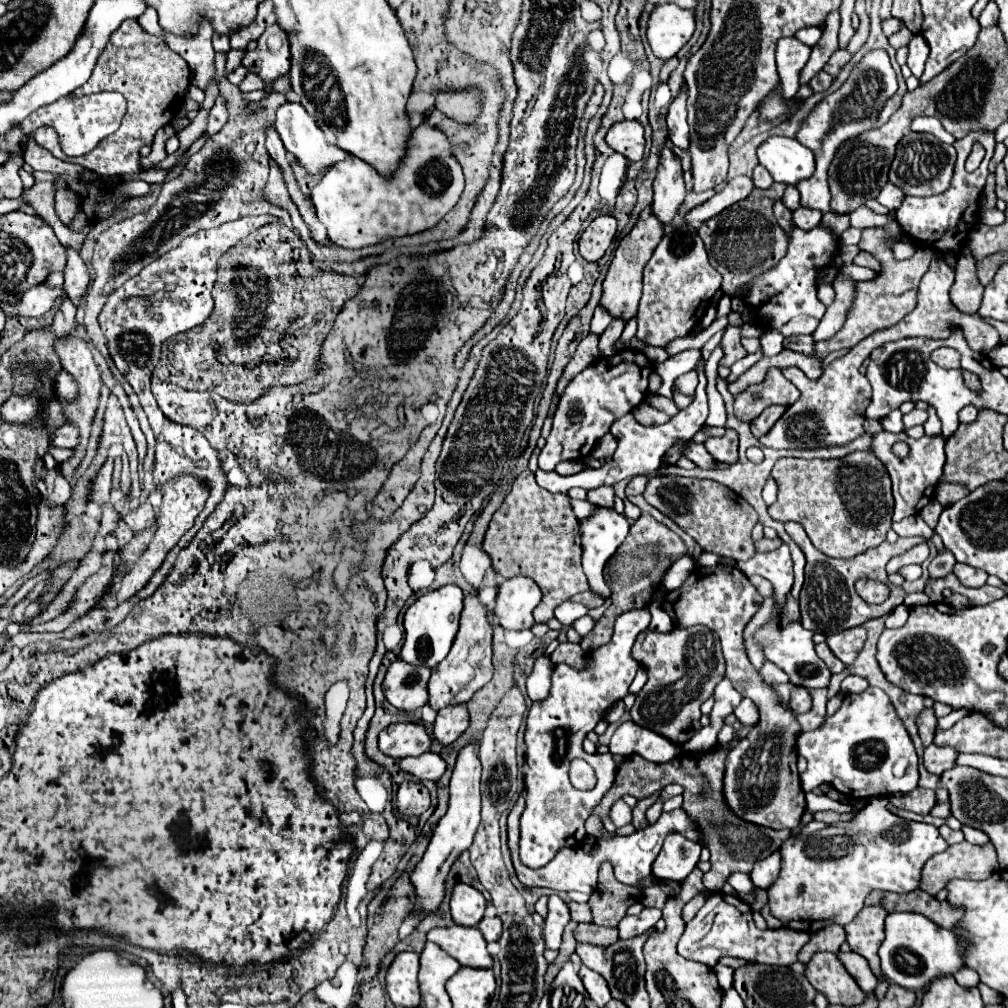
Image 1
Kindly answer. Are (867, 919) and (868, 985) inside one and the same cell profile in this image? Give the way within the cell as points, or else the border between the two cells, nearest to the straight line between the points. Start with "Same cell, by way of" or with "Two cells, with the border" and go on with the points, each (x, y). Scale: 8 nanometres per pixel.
Two cells, with the border (852, 950), (860, 954), (860, 956), (864, 956), (864, 958), (868, 960), (872, 972), (877, 974), (879, 978)

